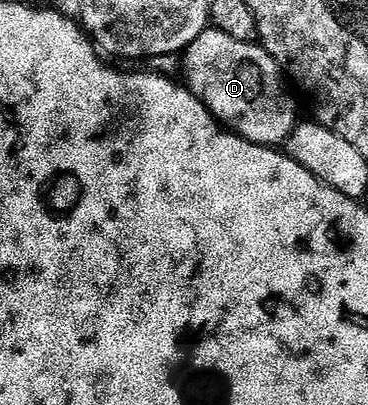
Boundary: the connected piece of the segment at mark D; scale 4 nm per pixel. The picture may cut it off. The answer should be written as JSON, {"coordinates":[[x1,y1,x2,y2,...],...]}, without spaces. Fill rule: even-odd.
{"coordinates":[[207,30,191,42,191,46,183,53,185,59,184,83,197,99,205,103,205,107,228,131,235,132,253,144,281,146,288,141,293,129,299,123,297,112,291,101,285,97,285,88,281,85,283,73,271,58,271,54,257,42,239,42,227,34,216,30]]}

